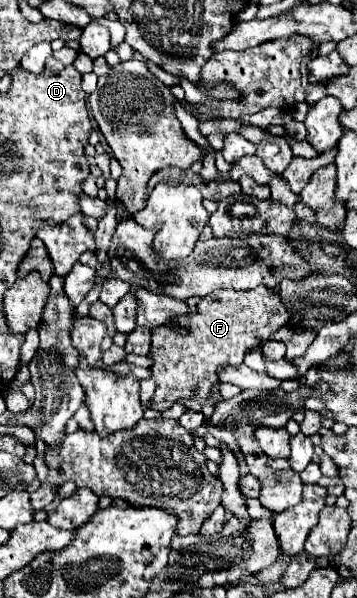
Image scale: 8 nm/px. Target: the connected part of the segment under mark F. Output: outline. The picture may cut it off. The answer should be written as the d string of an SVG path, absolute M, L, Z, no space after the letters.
M253 288L247 292L215 290L205 296L195 316L181 316L179 328L187 328L187 334L171 330L167 326L153 330L151 358L155 360L151 372L157 380L157 390L151 400L153 410L167 410L179 398L195 398L201 404L207 400L211 386L217 382L217 368L225 364L241 364L249 348L261 346L271 332L289 322L287 310L271 288Z

